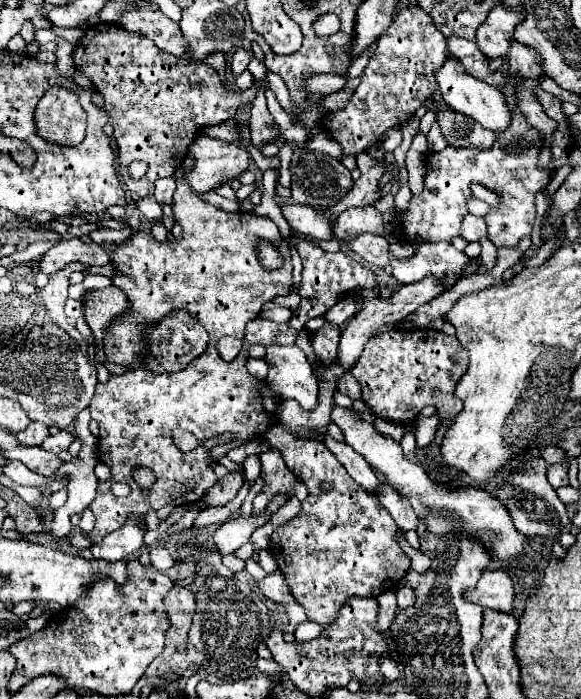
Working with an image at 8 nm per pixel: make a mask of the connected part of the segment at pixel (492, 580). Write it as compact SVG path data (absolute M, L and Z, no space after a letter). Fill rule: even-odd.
M488 570L484 572L476 588L466 592L466 600L498 612L512 612L516 600L514 580L504 570Z

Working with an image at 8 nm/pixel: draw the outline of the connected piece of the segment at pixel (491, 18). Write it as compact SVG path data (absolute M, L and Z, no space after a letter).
M502 4L496 6L476 32L478 50L488 60L506 56L508 42L512 38L512 30L520 20L522 20L522 14L508 10L508 8L502 8Z

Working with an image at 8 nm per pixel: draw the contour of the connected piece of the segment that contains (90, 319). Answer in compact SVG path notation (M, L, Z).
M108 286L102 290L90 290L82 298L84 304L84 318L94 332L94 338L102 338L110 320L124 312L128 304L128 297L122 288Z

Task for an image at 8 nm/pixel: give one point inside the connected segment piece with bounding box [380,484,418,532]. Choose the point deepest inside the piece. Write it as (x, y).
(401, 511)

